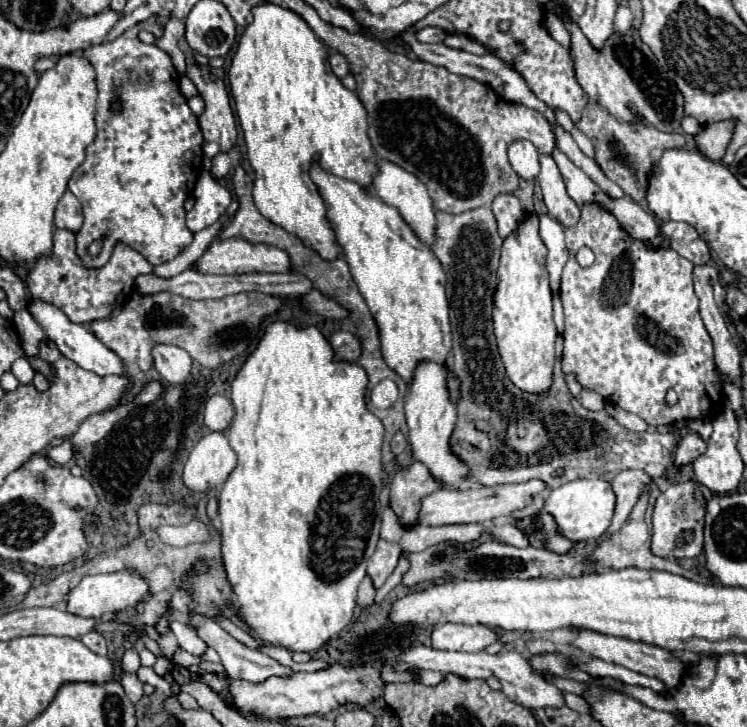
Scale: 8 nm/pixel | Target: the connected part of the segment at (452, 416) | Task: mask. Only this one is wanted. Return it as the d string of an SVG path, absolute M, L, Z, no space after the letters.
M424 360L416 366L412 382L408 384L408 394L404 398L404 410L408 420L408 440L414 452L414 458L428 466L428 470L434 474L434 478L444 484L446 488L456 488L456 482L466 480L468 466L450 452L450 434L456 424L456 404L450 398L448 390L448 378L450 370L442 364Z

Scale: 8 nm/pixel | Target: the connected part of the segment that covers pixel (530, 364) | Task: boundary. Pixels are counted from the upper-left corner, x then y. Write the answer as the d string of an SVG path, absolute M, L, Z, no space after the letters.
M528 216L518 226L518 234L512 234L502 244L502 258L498 268L498 288L494 292L494 334L500 358L504 362L506 374L514 386L524 392L534 392L538 396L546 396L552 384L552 370L554 370L554 340L556 340L556 326L552 320L552 292L548 286L548 272L546 272L546 246L538 236L538 216Z

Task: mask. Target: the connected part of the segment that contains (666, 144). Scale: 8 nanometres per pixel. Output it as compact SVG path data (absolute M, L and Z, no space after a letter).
M590 100L582 120L576 124L594 144L596 150L596 162L602 168L602 172L614 180L626 196L630 196L634 202L642 202L648 192L648 178L654 174L658 160L662 158L662 152L668 148L684 146L684 136L680 134L666 134L660 132L652 126L638 126L634 128L632 124L618 122L612 118L596 100Z

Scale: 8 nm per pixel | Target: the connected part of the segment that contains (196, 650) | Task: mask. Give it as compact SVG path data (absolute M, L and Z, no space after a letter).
M172 620L170 622L170 630L176 634L180 648L184 648L186 652L190 652L194 656L202 656L206 652L208 646L198 638L198 634L194 632L194 628L190 628L188 624L182 624L178 620Z

